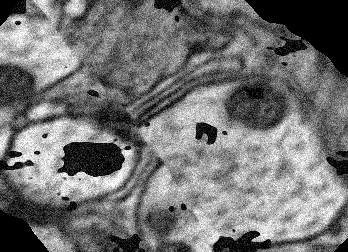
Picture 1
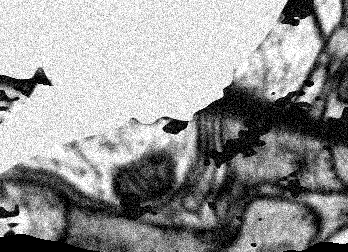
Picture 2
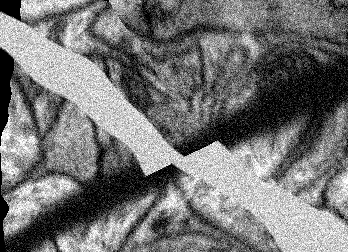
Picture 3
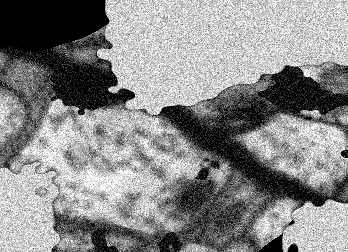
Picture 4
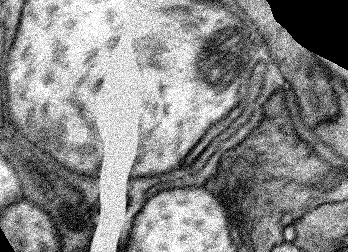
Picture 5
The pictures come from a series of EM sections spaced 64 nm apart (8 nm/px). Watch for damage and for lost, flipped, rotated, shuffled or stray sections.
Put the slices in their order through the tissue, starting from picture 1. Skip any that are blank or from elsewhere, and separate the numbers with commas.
1, 2, 4, 5, 3

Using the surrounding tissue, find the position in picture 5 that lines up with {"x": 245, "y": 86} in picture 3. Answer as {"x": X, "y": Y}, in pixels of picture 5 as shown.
{"x": 236, "y": 89}

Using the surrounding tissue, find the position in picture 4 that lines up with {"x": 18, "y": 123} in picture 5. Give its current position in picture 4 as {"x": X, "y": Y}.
{"x": 182, "y": 230}

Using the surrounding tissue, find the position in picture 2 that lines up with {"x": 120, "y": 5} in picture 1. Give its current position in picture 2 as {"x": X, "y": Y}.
{"x": 300, "y": 149}

